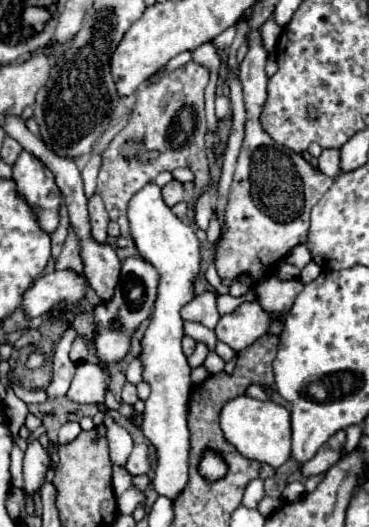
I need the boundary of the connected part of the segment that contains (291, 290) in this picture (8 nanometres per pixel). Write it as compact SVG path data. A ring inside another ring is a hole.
M276 275L272 277L262 277L256 281L254 291L256 291L256 301L260 307L270 313L270 315L286 315L296 299L296 295L302 291L302 283L298 279L292 281L280 281Z

